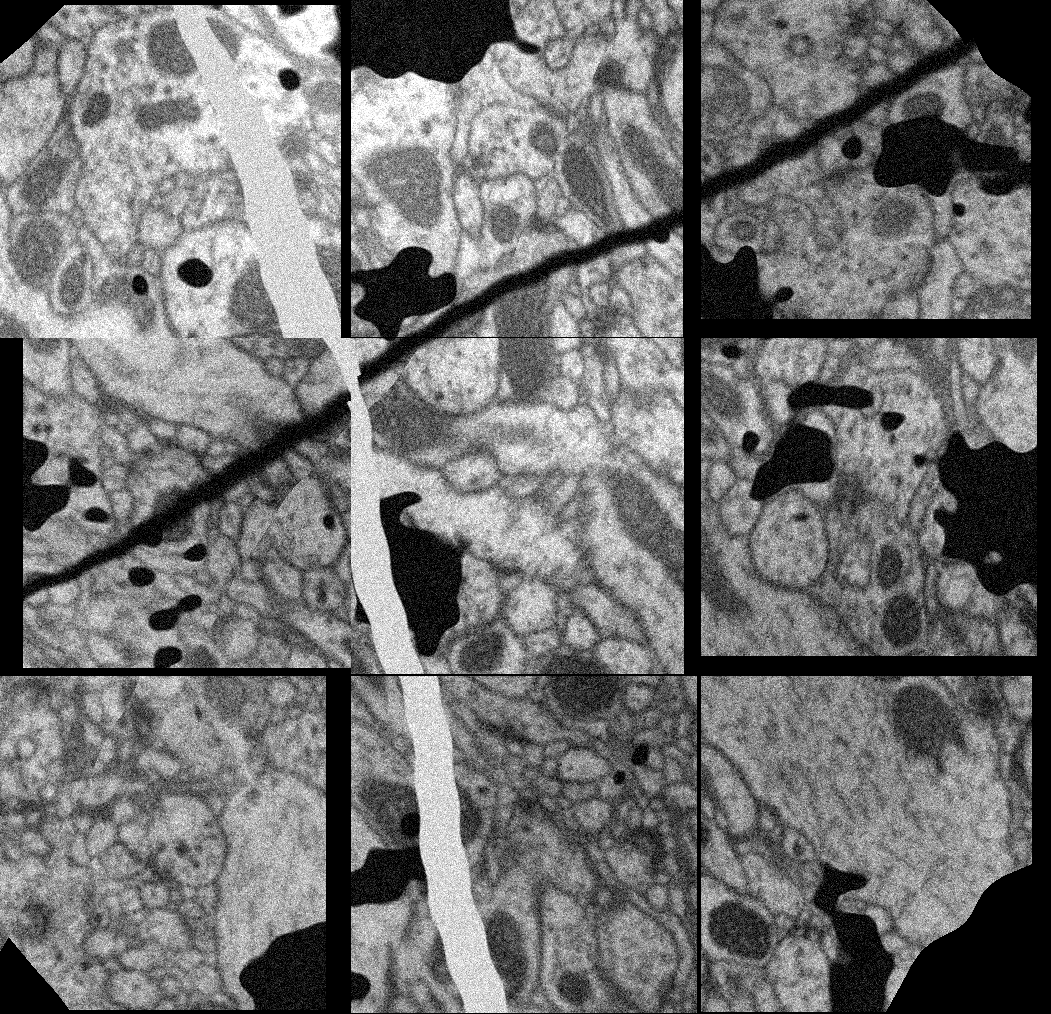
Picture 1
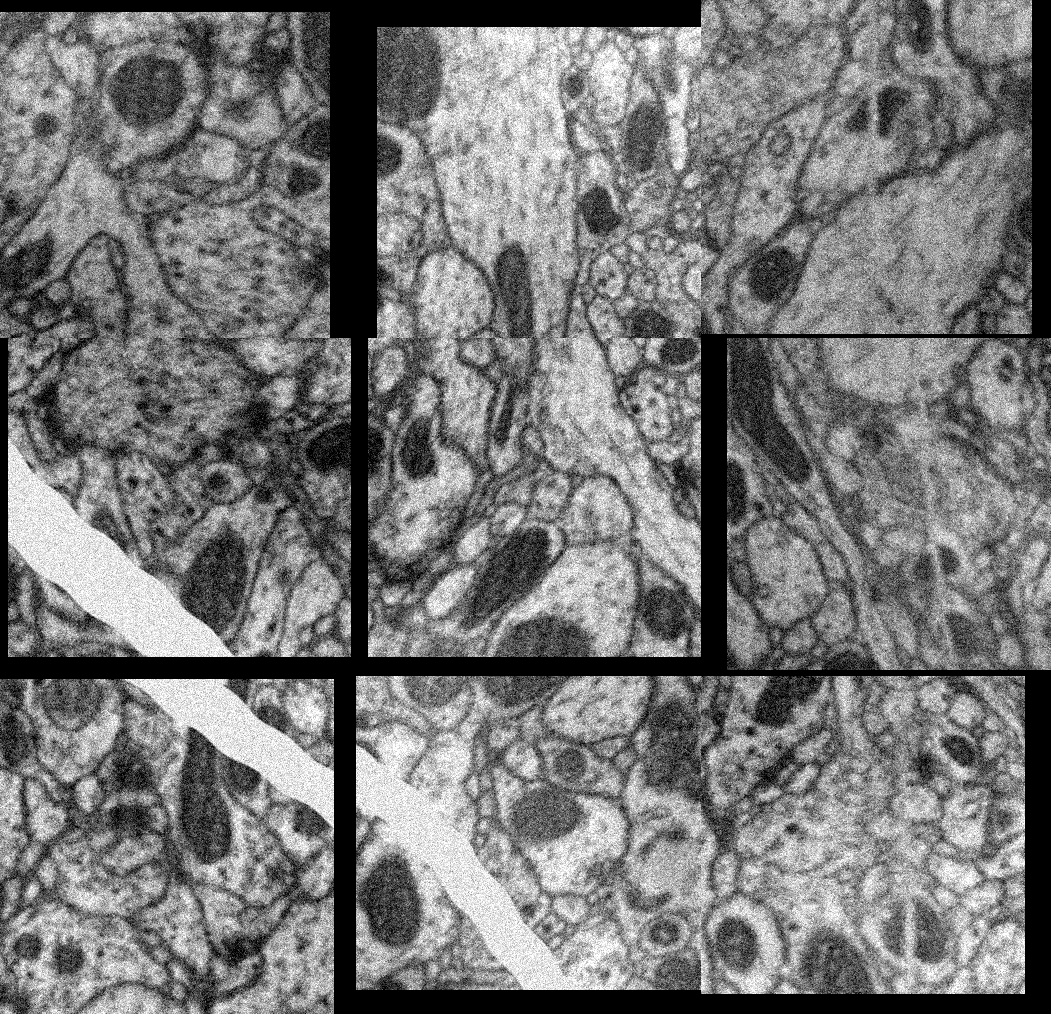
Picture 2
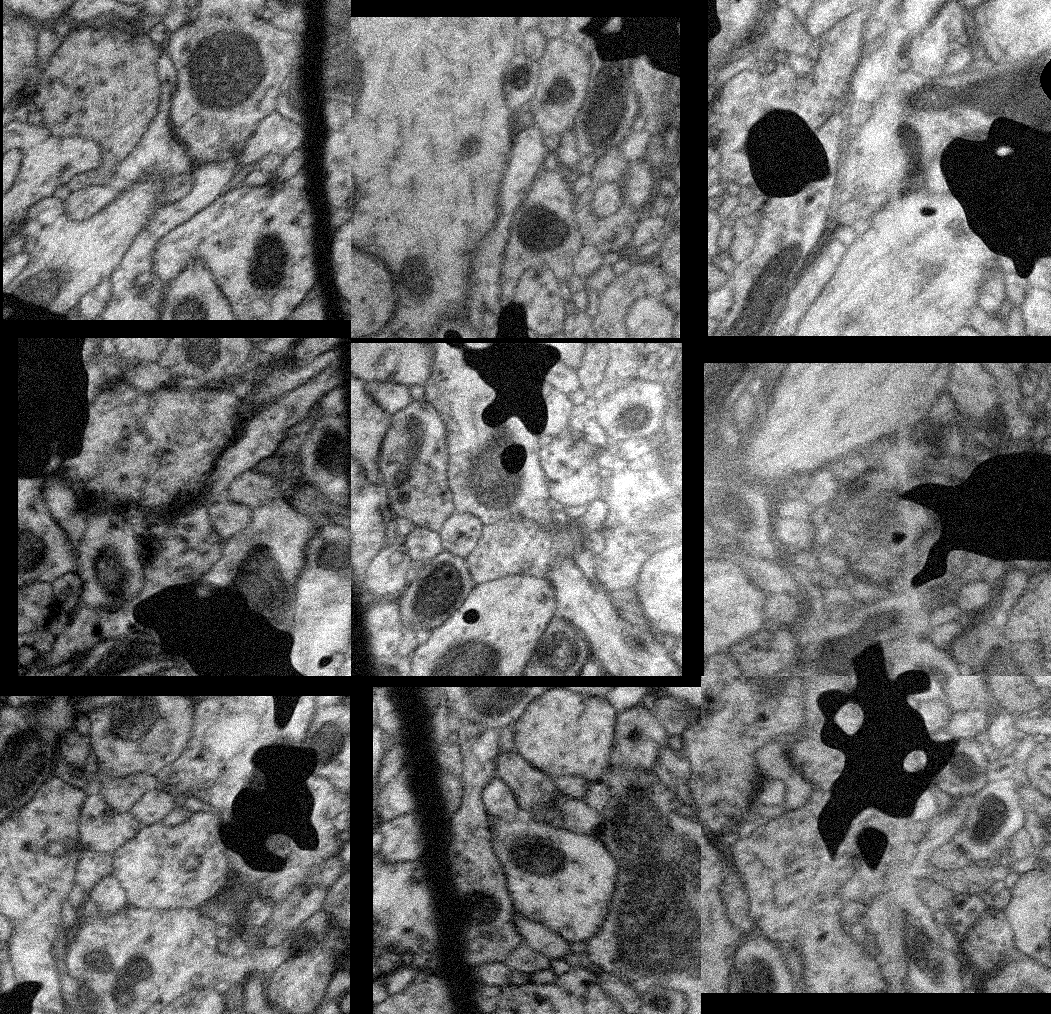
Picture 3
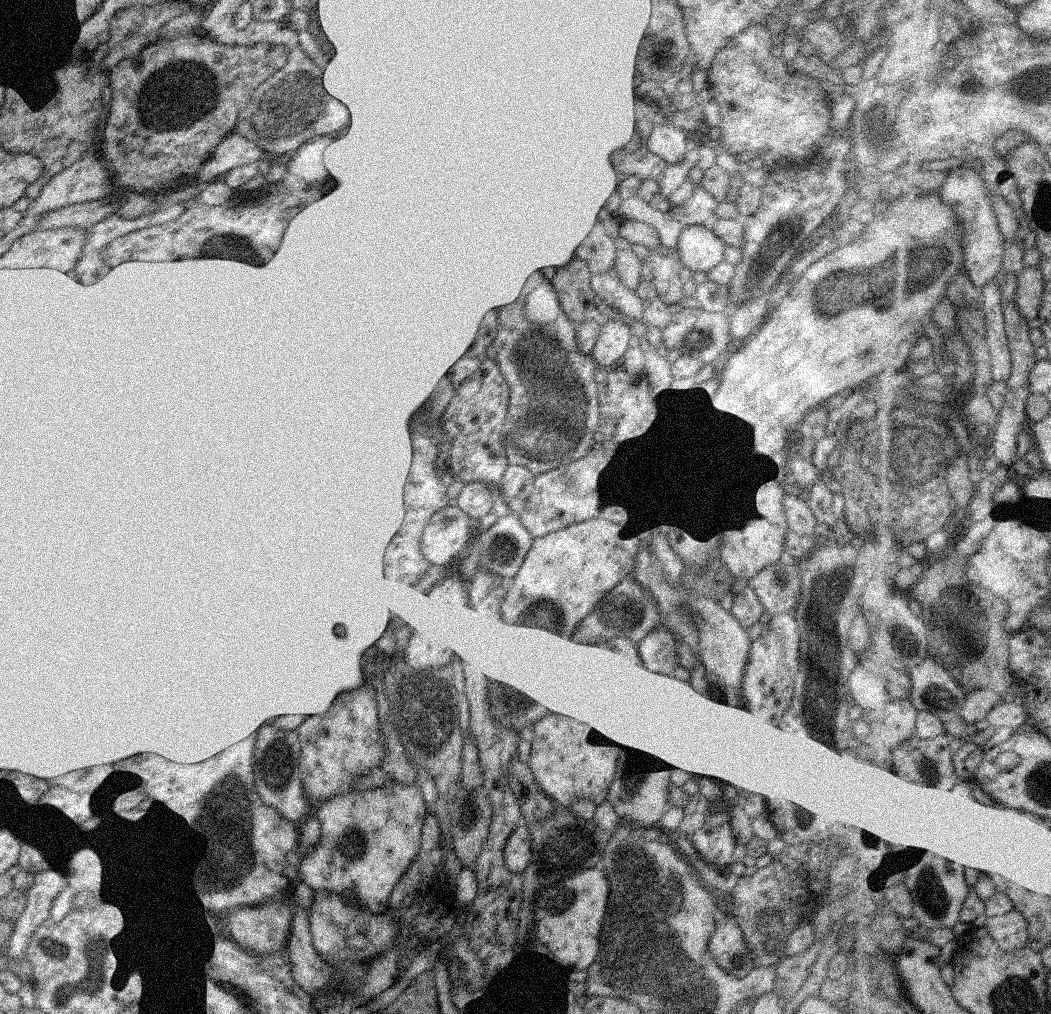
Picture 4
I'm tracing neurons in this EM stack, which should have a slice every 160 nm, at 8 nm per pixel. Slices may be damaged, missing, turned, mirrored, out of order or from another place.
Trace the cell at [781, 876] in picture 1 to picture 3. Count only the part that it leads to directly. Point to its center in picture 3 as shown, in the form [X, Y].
[564, 82]

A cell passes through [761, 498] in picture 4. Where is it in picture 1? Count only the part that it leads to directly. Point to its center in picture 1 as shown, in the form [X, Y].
[299, 520]

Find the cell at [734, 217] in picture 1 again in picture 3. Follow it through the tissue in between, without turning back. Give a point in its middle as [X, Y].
[231, 518]

